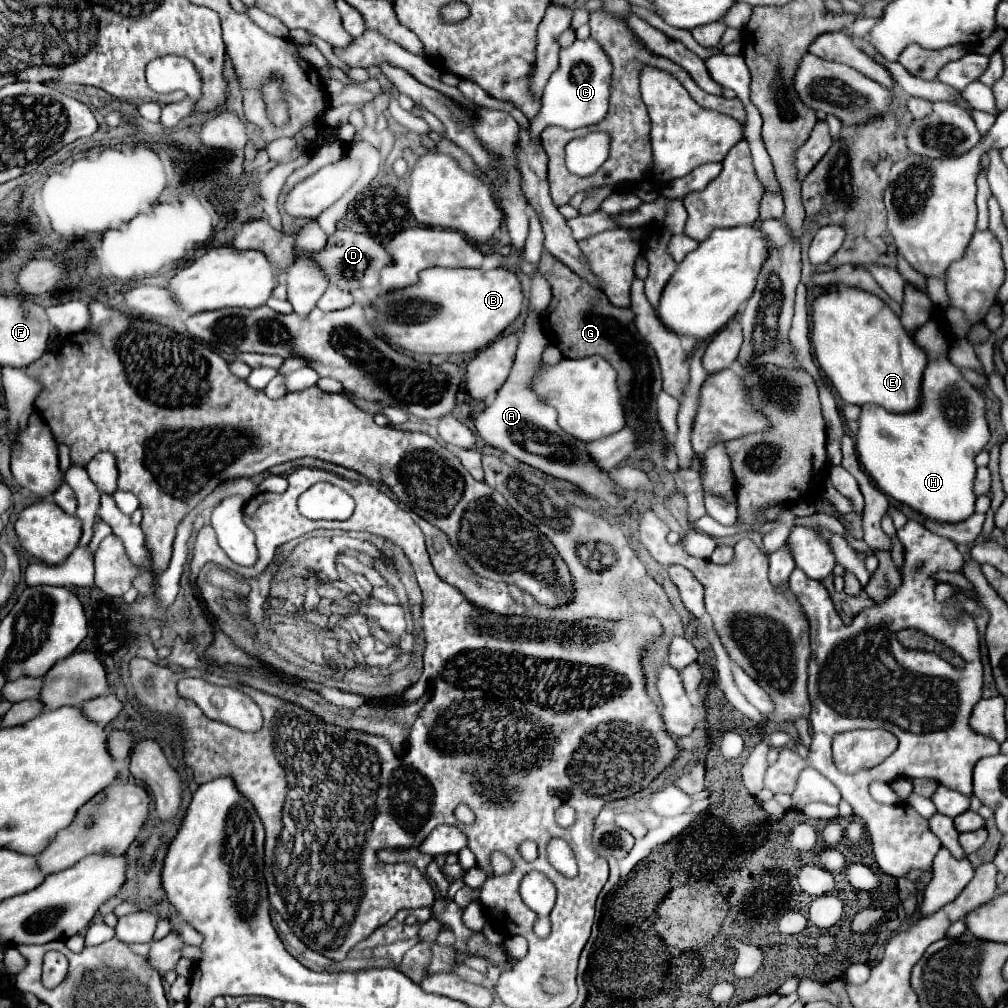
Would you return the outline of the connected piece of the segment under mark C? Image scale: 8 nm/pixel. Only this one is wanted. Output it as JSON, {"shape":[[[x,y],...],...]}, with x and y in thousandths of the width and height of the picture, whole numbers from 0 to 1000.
{"shape":[[[587,37],[579,41],[571,39],[567,47],[556,49],[554,68],[546,74],[540,86],[538,106],[534,114],[526,120],[528,132],[536,134],[546,124],[558,128],[575,128],[575,126],[585,126],[595,122],[603,110],[605,74],[607,74],[605,59]]]}

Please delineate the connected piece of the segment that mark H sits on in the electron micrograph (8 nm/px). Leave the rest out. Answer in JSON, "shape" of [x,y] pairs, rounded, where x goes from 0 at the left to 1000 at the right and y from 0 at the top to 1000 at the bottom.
{"shape":[[[923,358],[919,364],[919,372],[915,376],[915,402],[907,410],[881,410],[875,404],[861,402],[867,406],[855,404],[853,412],[853,426],[849,434],[849,445],[853,457],[861,471],[867,475],[873,487],[889,495],[891,499],[899,499],[915,513],[933,519],[933,521],[946,521],[958,517],[966,509],[966,475],[968,475],[968,461],[966,453],[976,445],[982,436],[980,420],[976,414],[976,396],[972,388],[968,388],[952,368],[940,358]]]}

